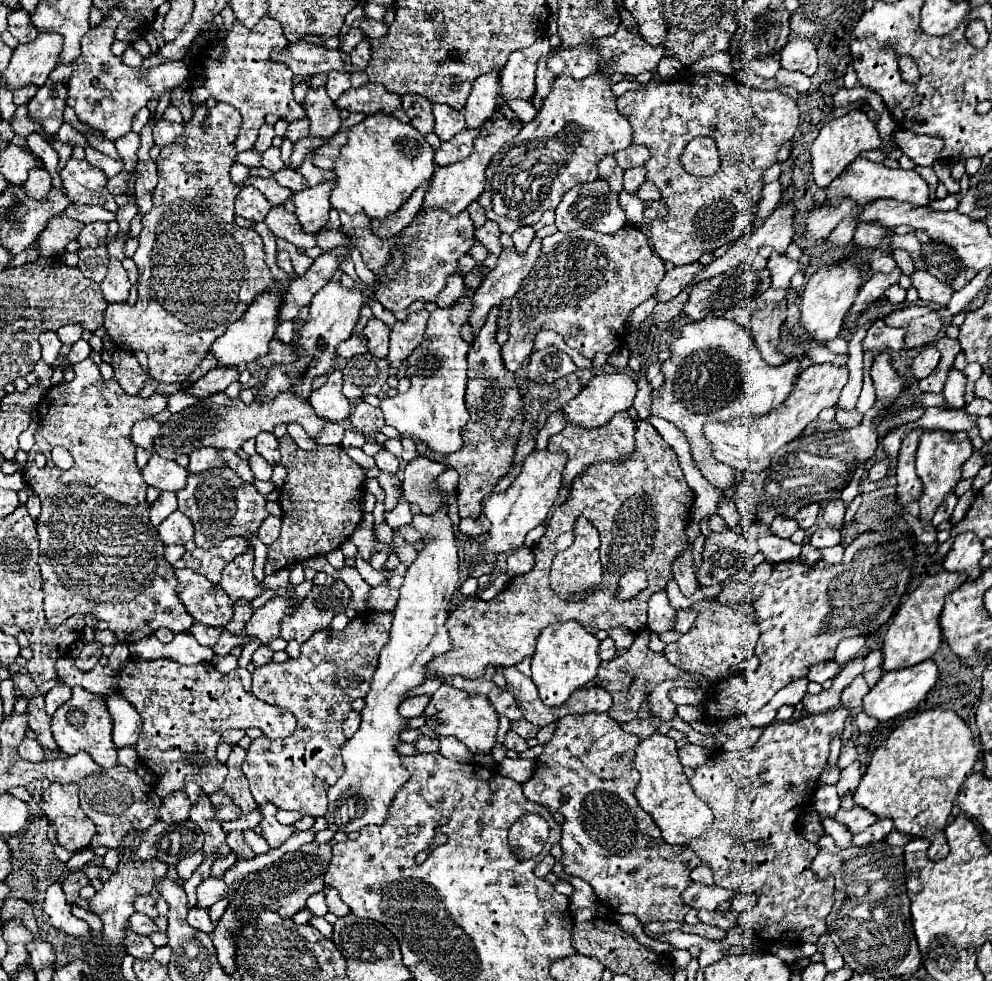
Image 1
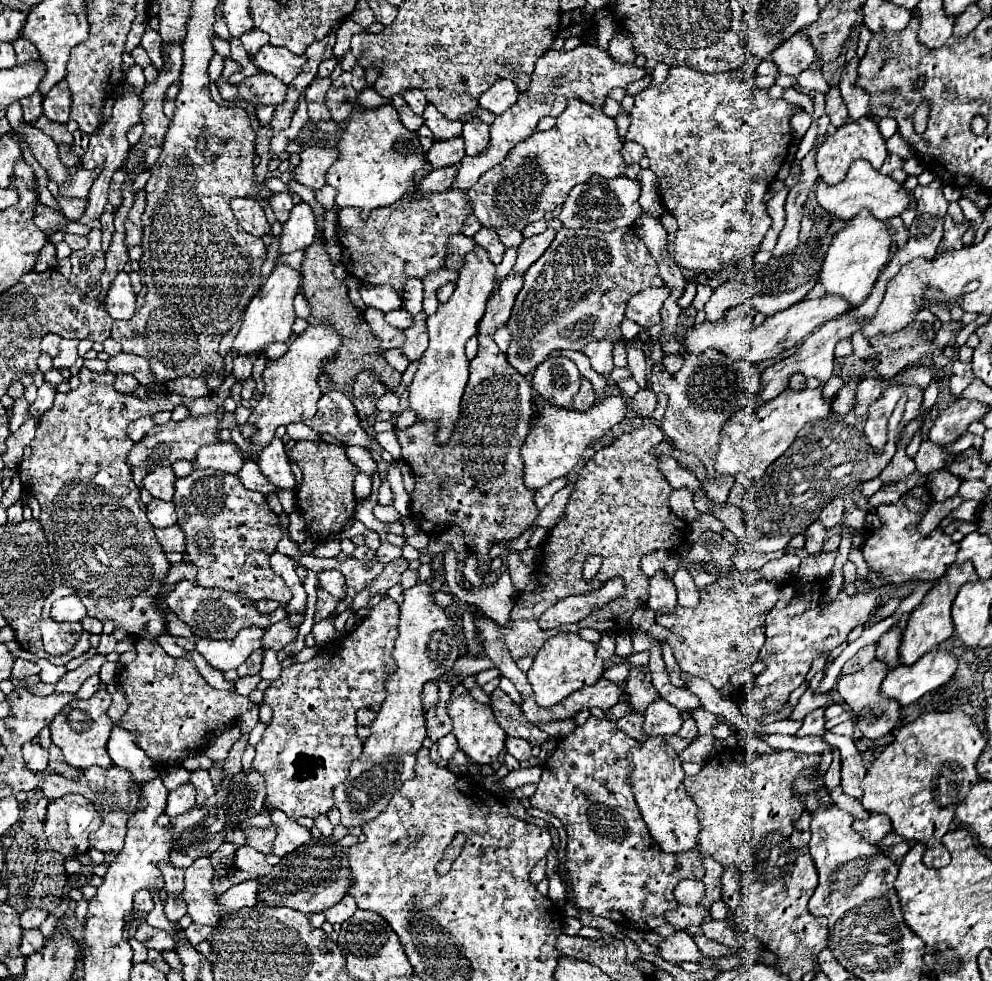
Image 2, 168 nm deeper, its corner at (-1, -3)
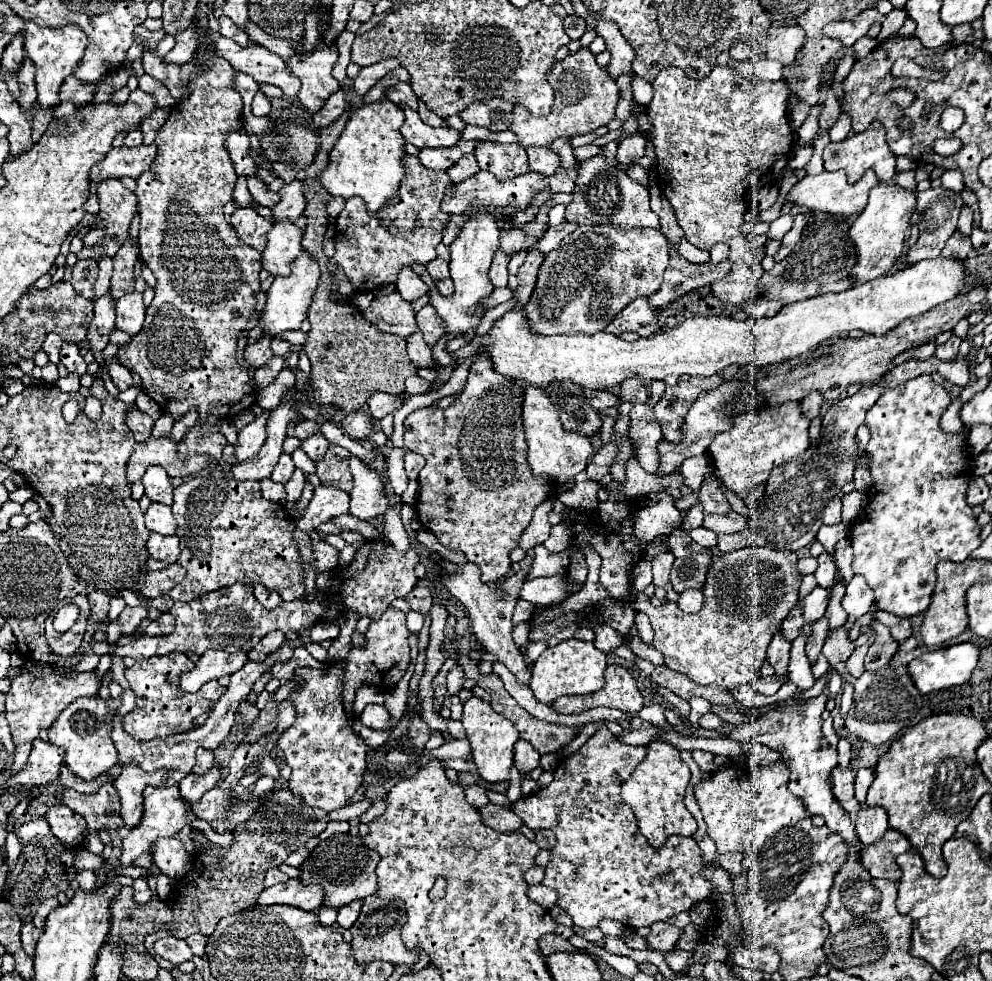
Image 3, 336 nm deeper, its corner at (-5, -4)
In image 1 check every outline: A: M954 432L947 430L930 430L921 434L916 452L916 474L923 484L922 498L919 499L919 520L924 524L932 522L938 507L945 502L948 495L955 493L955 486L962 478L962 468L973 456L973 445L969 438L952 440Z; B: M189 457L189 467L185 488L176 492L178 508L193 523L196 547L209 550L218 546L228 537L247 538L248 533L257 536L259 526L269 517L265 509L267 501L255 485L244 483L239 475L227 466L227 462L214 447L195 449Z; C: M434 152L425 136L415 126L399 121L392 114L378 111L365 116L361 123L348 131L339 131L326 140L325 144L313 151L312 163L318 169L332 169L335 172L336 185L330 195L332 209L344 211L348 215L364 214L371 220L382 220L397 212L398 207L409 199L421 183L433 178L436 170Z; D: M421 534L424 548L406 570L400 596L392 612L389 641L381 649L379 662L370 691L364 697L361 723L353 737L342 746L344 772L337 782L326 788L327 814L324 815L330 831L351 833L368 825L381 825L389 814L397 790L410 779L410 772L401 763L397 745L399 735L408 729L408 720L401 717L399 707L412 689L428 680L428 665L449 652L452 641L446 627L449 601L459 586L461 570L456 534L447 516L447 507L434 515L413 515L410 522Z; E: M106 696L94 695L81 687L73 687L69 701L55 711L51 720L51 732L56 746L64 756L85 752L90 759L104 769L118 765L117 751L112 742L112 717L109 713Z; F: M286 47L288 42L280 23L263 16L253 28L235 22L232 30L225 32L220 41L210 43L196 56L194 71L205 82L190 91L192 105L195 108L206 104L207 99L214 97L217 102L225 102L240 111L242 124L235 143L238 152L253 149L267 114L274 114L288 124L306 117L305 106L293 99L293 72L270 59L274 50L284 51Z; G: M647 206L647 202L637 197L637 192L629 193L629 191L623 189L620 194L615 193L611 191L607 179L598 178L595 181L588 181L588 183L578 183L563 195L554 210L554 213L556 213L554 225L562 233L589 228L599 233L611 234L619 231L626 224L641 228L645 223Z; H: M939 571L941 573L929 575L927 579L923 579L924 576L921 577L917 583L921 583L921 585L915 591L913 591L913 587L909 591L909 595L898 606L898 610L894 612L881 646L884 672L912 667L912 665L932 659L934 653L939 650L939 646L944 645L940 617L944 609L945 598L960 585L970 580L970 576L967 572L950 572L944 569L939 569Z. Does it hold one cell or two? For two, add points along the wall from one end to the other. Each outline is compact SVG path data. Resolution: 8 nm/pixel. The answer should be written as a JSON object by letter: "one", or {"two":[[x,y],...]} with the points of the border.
{"A":"one","B":{"two":[[226,466],[210,468],[203,472],[190,474]]},"C":{"two":[[348,131],[347,140],[334,159],[332,169]]},"D":"one","E":"one","F":"one","G":{"two":[[619,194],[618,203],[624,211],[626,223]]},"H":"one"}

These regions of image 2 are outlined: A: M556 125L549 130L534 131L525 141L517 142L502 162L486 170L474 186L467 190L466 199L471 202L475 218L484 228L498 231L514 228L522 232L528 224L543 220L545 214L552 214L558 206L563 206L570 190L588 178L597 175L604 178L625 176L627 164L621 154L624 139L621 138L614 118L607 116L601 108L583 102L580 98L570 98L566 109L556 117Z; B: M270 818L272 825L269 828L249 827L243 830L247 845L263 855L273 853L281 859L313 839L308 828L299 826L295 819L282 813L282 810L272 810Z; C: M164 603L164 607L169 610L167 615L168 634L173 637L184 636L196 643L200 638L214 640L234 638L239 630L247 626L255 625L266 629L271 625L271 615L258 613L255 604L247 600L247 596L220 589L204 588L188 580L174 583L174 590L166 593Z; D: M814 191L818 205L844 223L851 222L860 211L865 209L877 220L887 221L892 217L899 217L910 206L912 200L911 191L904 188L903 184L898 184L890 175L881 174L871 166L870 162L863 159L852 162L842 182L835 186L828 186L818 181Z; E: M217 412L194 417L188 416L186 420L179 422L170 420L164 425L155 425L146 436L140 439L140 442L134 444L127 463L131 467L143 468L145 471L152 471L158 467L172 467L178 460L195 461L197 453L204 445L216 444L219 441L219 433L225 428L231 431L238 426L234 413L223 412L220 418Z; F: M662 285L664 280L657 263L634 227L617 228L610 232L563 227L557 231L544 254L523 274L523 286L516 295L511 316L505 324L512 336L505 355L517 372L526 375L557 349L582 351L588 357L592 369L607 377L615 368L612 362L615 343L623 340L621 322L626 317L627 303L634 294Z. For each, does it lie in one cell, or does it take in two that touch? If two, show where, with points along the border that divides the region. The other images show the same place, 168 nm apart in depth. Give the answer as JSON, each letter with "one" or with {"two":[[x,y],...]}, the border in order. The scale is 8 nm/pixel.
{"A":"one","B":{"two":[[272,824],[275,833],[272,842],[272,852]]},"C":{"two":[[169,611],[172,611],[200,637]]},"D":"one","E":"one","F":{"two":[[614,343],[608,337],[605,337],[586,344],[581,350]]}}

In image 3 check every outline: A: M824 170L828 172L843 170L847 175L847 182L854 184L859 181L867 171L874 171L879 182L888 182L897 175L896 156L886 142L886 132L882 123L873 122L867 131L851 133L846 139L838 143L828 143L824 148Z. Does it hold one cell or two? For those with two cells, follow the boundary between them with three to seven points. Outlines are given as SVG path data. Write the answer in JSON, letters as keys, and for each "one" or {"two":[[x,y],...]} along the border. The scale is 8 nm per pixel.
{"A":"one"}

